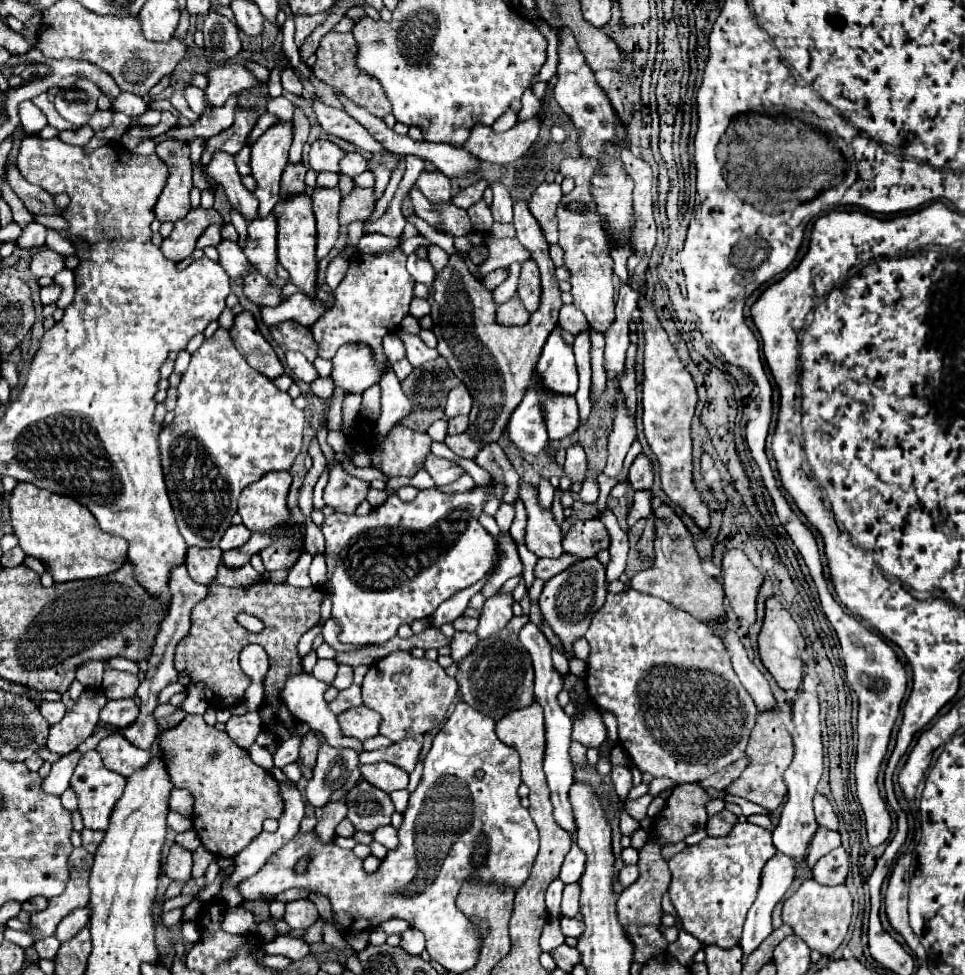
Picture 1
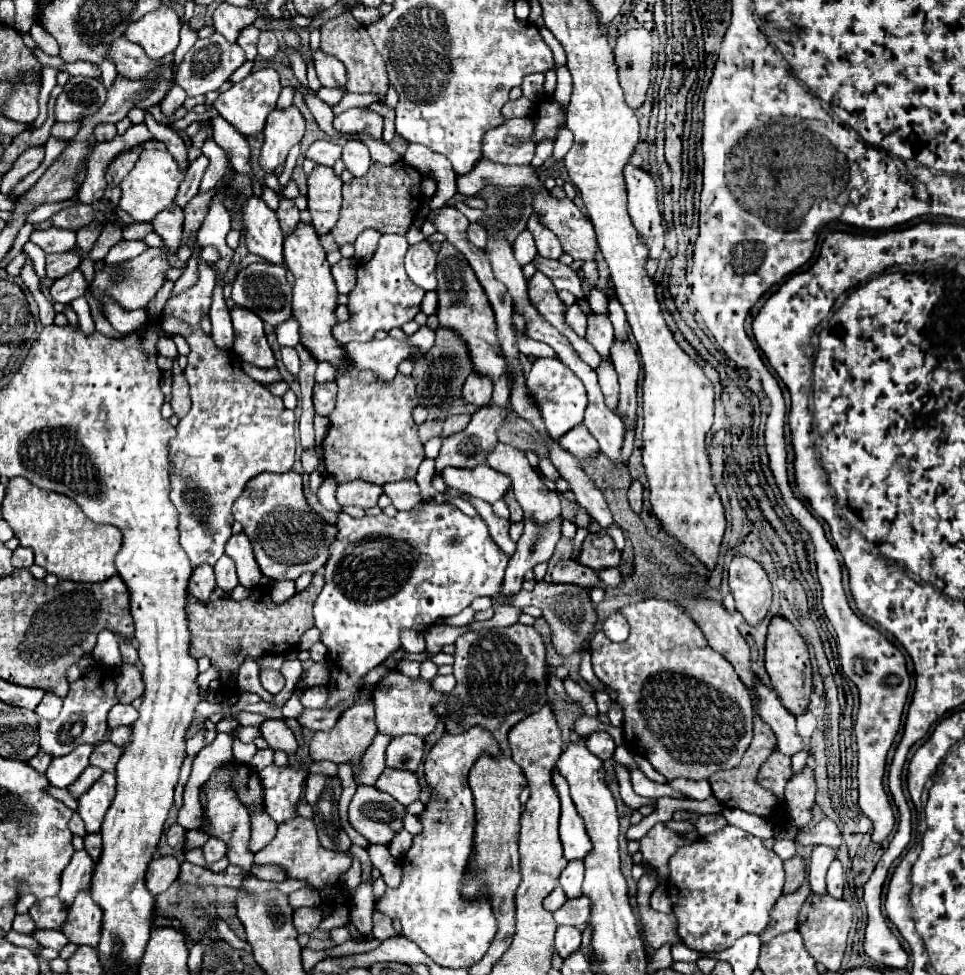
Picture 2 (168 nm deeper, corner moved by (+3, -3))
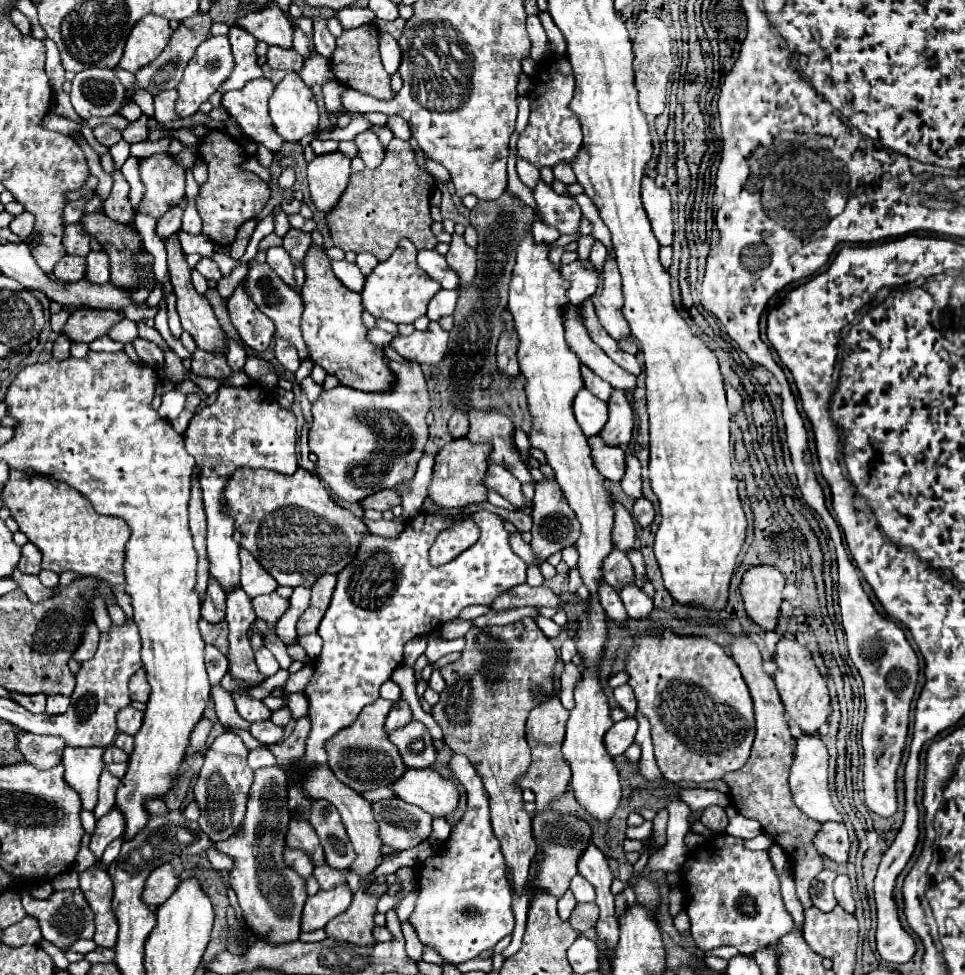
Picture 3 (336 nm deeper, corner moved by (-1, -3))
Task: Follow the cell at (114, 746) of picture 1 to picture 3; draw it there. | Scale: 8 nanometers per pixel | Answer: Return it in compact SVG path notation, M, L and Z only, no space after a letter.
M108 746L104 750L104 764L112 764L112 762L126 762L128 754L116 746Z

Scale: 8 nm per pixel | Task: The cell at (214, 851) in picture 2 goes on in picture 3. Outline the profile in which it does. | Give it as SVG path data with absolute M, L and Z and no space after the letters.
M264 766L254 772L246 816L240 830L228 840L216 842L216 848L234 860L230 870L230 884L238 896L246 924L254 932L264 932L262 940L270 944L298 940L300 916L308 898L306 880L284 862L284 842L290 820L292 814L288 810L286 772L280 766Z

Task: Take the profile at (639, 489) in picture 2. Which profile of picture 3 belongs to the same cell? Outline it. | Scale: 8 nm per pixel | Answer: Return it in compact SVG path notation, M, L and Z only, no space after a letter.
M644 498L644 500L636 500L634 502L634 520L642 528L648 528L654 522L654 516L656 516L656 512L654 512L654 506L652 506L650 500Z

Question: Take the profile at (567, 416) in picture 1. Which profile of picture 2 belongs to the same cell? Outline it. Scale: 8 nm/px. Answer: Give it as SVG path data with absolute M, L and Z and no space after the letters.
M584 422L574 426L572 430L568 430L558 442L562 448L566 448L576 458L594 458L600 450L596 444L596 438L590 434L590 430L586 428Z

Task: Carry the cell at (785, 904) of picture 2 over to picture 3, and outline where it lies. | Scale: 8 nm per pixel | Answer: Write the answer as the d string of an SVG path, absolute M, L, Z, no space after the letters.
M734 636L734 642L730 646L730 656L736 660L742 678L746 680L752 700L754 700L754 714L756 714L756 740L752 746L752 754L748 758L748 764L740 768L740 772L730 772L724 776L724 782L730 784L730 800L738 808L738 812L744 818L758 820L766 834L772 836L772 840L784 848L786 854L794 852L794 858L790 858L794 882L796 882L796 894L804 908L810 908L810 896L808 888L812 878L824 870L822 854L814 848L814 838L820 832L822 824L808 818L804 812L800 812L792 800L790 788L788 788L788 770L792 764L796 740L790 734L790 726L784 718L784 704L776 692L774 678L762 670L762 656L756 648L756 644L748 636Z

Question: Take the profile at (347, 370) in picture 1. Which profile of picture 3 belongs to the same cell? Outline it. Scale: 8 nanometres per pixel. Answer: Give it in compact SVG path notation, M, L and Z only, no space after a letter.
M430 322L424 332L414 332L410 336L400 336L392 340L392 348L406 360L416 360L420 364L438 364L448 350L449 332L438 322Z

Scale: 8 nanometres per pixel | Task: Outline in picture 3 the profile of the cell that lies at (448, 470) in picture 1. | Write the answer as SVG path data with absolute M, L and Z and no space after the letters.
M490 464L486 472L486 488L496 488L500 496L504 496L510 504L516 504L516 508L532 510L532 500L526 500L526 496L520 490L520 482L498 464Z

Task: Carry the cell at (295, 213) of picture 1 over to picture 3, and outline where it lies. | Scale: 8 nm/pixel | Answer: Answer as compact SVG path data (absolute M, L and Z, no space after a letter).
M318 246L308 250L304 260L306 282L300 288L304 302L302 334L312 352L314 364L322 366L328 374L334 374L342 386L362 390L362 392L390 392L396 384L396 374L390 370L388 358L382 346L372 344L366 334L368 328L362 320L362 298L360 294L348 290L330 270L330 260L326 252Z

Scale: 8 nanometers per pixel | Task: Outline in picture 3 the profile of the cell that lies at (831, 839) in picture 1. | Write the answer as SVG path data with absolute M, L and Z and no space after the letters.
M824 870L814 878L814 882L810 886L812 904L822 912L832 912L834 906L836 906L836 898L834 898L834 892L832 892L834 878L836 878L836 872Z

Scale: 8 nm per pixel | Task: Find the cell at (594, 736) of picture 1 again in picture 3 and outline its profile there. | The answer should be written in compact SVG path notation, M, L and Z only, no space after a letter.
M634 718L616 722L604 736L604 744L606 744L606 750L610 752L610 756L624 754L628 750L628 746L634 742L636 730L638 730L638 722Z

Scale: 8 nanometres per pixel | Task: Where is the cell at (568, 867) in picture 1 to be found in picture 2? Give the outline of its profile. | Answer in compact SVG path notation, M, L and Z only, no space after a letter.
M580 860L568 862L568 866L560 874L560 886L564 888L568 898L574 898L574 896L582 894L582 890L580 890L582 878L584 878L584 864Z

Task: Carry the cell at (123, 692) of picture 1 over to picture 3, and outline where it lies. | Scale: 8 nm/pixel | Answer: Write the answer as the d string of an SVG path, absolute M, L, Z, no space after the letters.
M140 670L130 680L130 698L136 702L146 702L150 698L150 684L146 680L146 672Z

